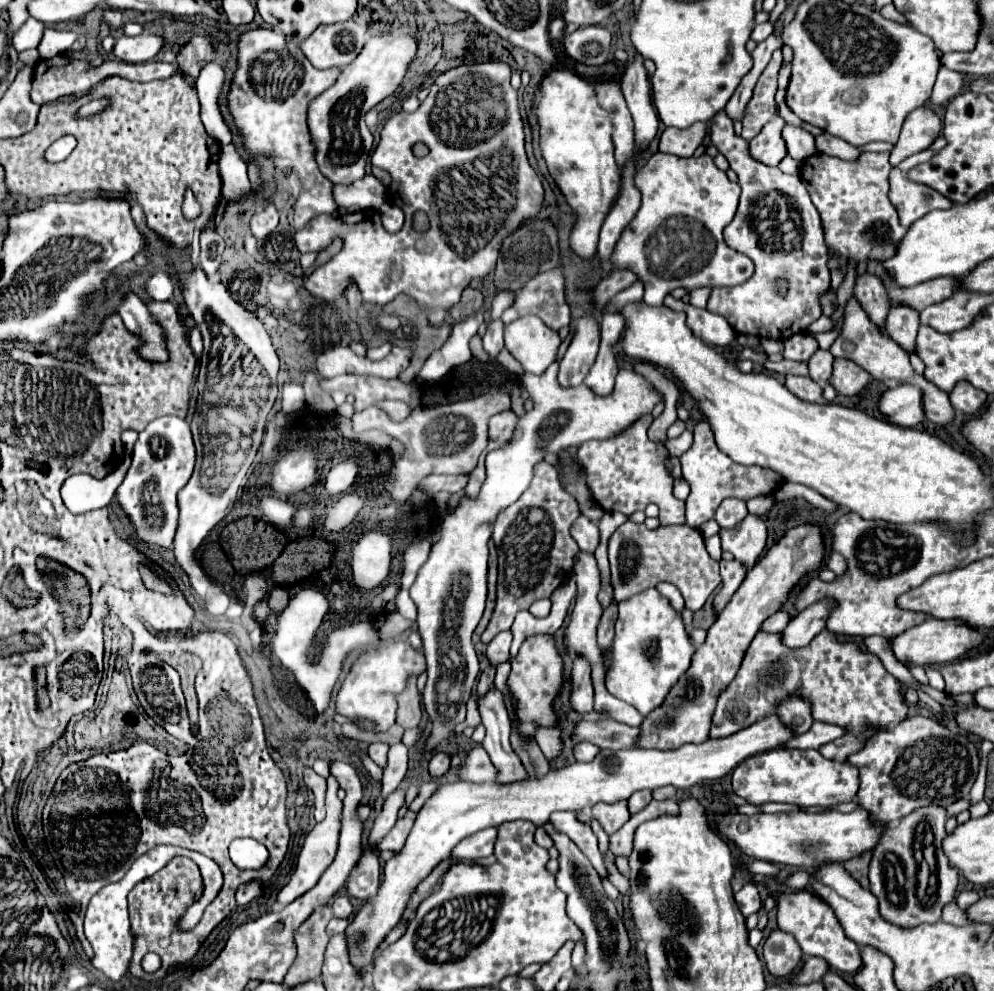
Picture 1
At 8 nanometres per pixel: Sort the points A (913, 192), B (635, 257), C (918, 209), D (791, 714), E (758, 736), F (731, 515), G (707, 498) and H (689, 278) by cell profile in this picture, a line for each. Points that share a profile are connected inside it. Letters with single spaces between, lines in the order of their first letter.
A C
B H
D
E
F
G

